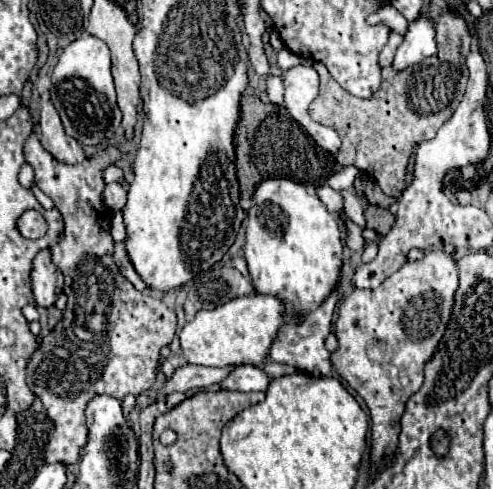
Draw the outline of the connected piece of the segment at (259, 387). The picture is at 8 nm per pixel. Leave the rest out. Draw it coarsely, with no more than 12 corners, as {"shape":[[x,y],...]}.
{"shape":[[255,366],[233,368],[221,390],[265,392],[269,378]]}

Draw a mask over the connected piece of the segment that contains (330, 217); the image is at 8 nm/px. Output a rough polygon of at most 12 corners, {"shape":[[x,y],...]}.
{"shape":[[259,182],[243,252],[257,292],[315,310],[343,264],[337,216]]}

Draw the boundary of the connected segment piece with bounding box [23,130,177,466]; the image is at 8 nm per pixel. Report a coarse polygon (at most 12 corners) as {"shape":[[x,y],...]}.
{"shape":[[23,146],[65,238],[69,296],[27,384],[55,432],[45,462],[77,464],[85,404],[155,384],[177,318],[115,266],[103,170]]}

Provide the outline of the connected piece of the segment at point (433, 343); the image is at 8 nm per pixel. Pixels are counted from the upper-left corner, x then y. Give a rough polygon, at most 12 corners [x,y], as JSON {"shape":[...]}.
{"shape":[[407,262],[339,308],[331,364],[393,464],[451,318],[457,262]]}

